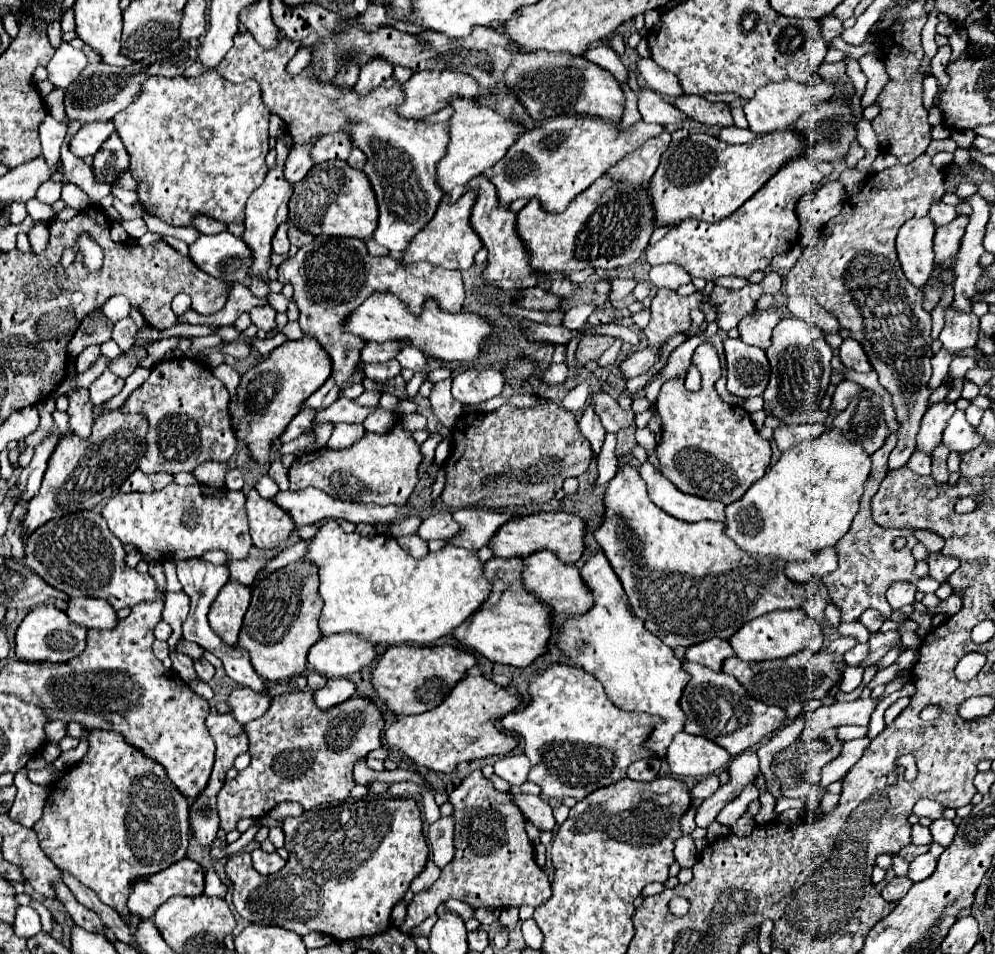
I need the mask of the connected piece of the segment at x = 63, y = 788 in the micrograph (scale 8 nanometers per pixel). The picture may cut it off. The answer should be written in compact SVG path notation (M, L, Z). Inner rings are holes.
M88 731L88 753L78 763L70 765L60 779L50 785L48 801L42 819L34 825L42 851L62 869L78 879L84 887L92 889L98 899L122 917L128 915L126 901L134 879L144 879L158 873L186 855L190 825L188 825L188 799L172 787L168 773L160 763L140 755L136 747L124 743L122 735L112 731Z

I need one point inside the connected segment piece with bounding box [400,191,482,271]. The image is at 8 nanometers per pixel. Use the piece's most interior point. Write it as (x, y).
(448, 241)

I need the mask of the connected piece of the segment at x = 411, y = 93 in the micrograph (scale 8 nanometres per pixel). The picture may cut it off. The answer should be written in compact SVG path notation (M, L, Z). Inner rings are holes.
M420 71L414 73L406 83L402 83L402 91L404 91L404 101L400 103L400 107L396 107L396 113L402 119L424 119L444 107L448 107L450 99L456 95L464 95L464 99L472 99L478 95L478 83L464 73L456 73L456 71Z

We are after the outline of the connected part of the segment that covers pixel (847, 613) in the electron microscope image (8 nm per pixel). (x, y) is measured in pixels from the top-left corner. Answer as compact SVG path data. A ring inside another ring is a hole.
M890 433L888 439L884 441L884 445L876 453L870 455L872 471L870 471L870 475L864 483L864 495L862 495L862 501L860 501L860 511L858 511L850 531L840 539L840 543L836 543L838 569L834 573L828 573L828 575L822 577L822 583L826 585L832 603L838 605L840 611L842 611L842 621L856 621L864 613L864 609L868 609L868 607L878 609L886 619L890 619L892 617L892 607L888 605L884 593L886 593L886 589L892 581L910 581L914 583L918 591L925 594L934 593L940 586L940 583L930 576L918 579L912 573L914 563L916 563L914 557L912 557L912 547L918 543L918 539L914 537L916 529L912 529L912 527L910 529L908 527L906 529L880 527L878 523L874 523L874 519L870 515L870 499L878 491L880 481L886 477L888 455L896 447L896 443L898 443L898 435ZM896 537L906 537L908 539L908 545L900 551L896 551L892 547Z

